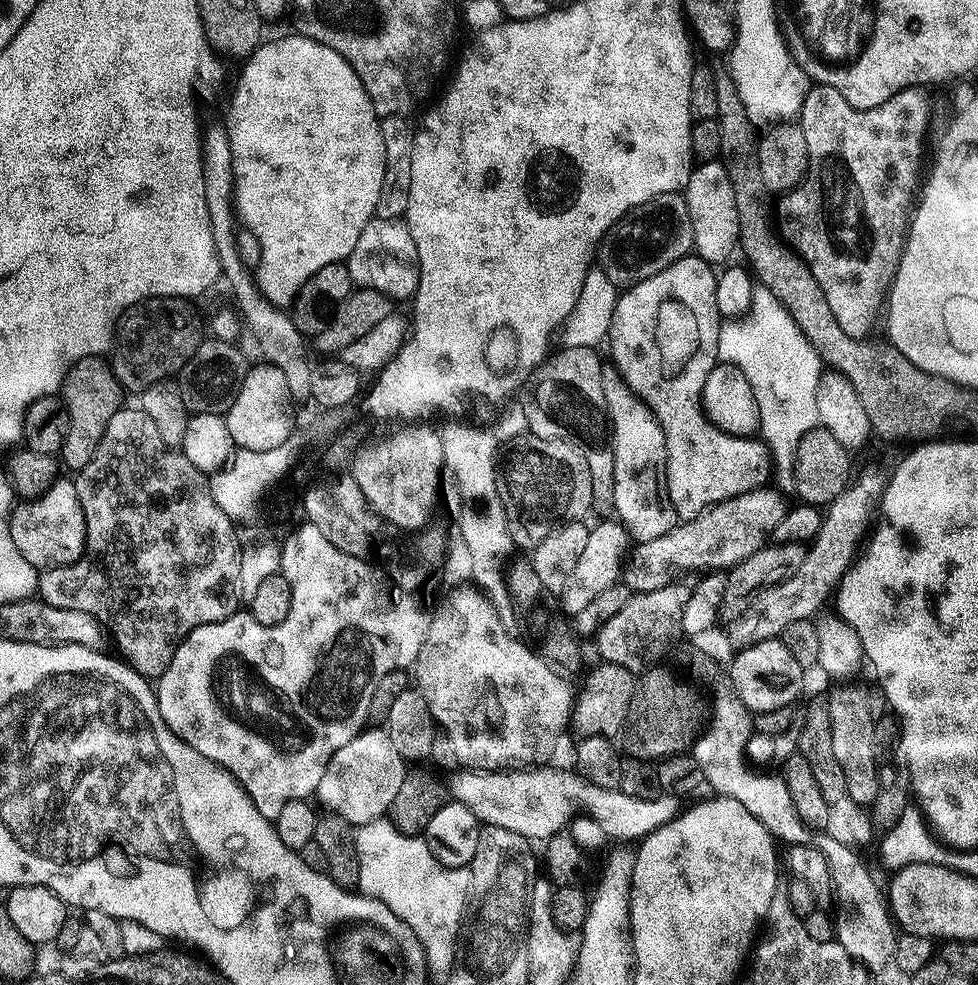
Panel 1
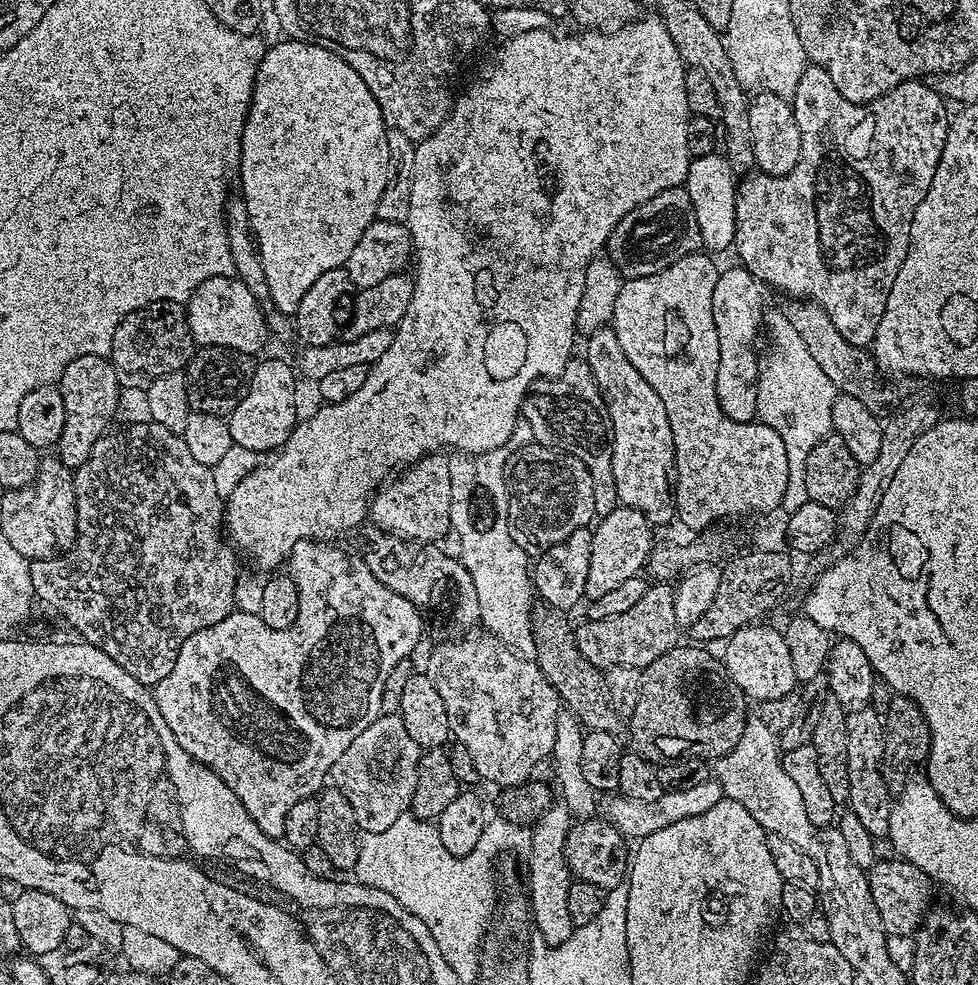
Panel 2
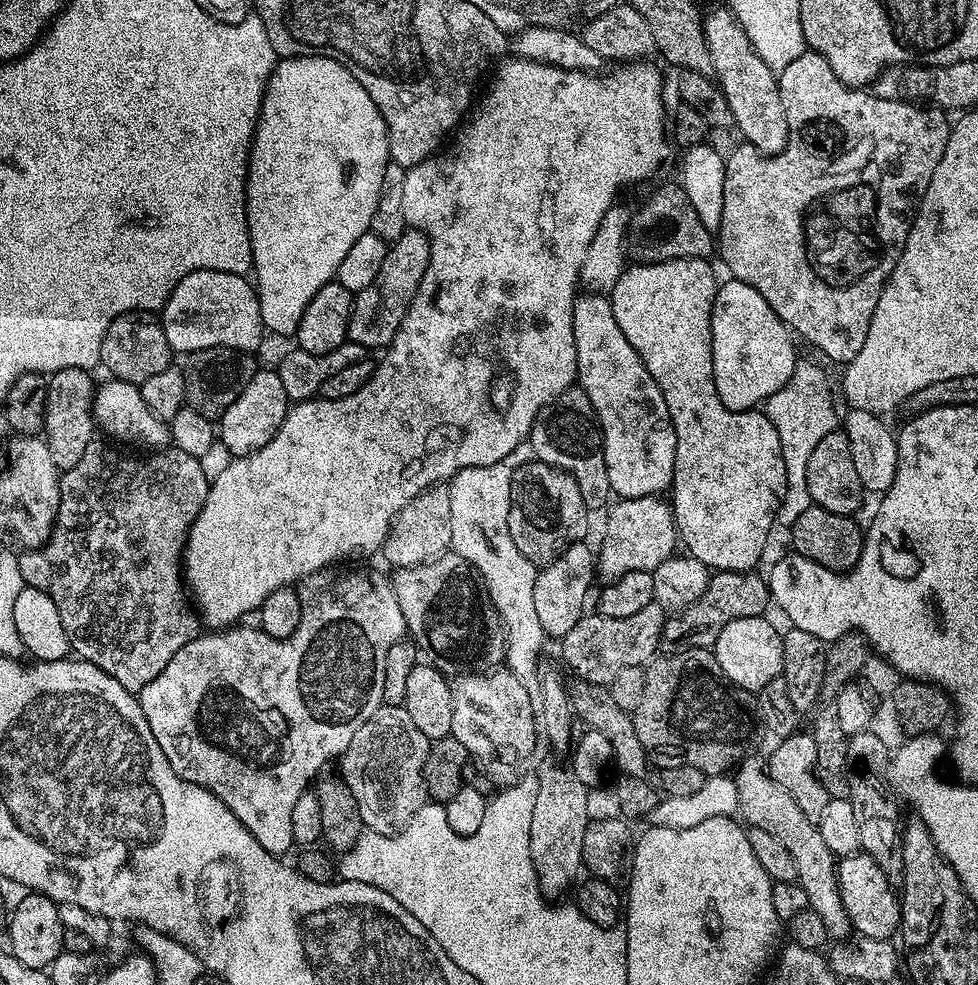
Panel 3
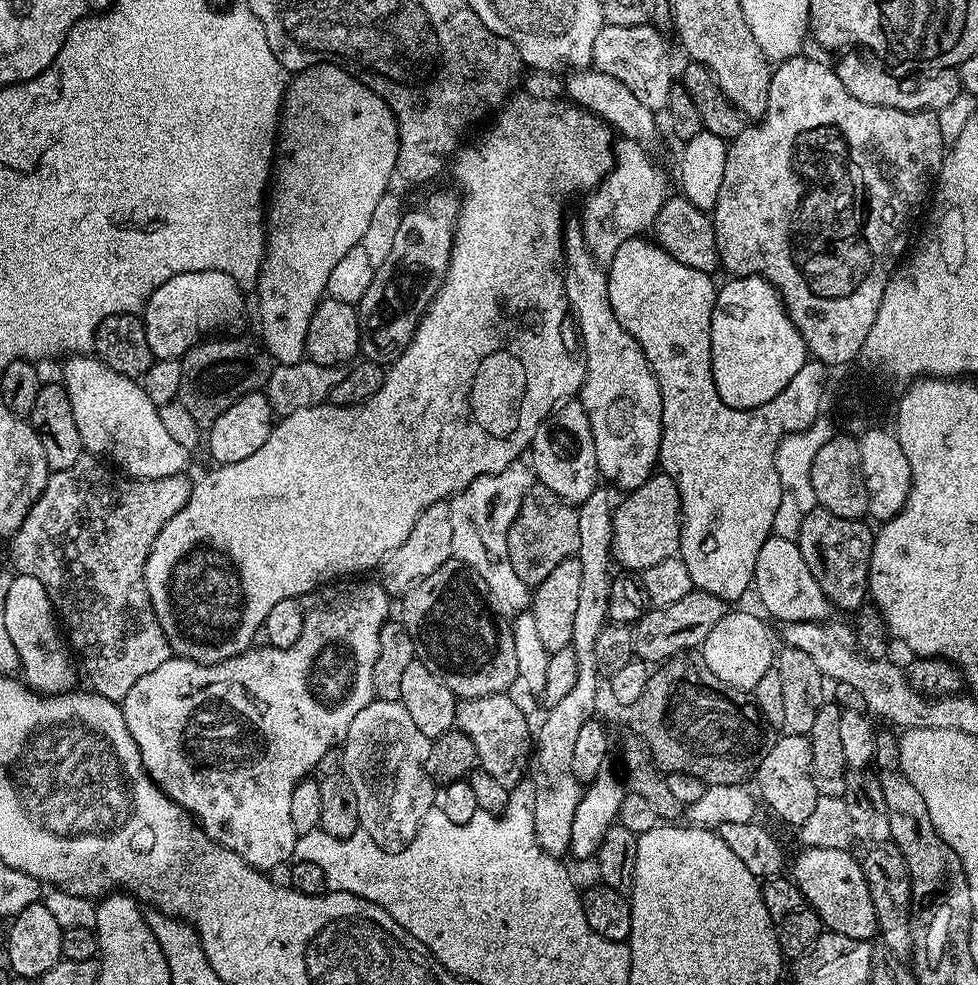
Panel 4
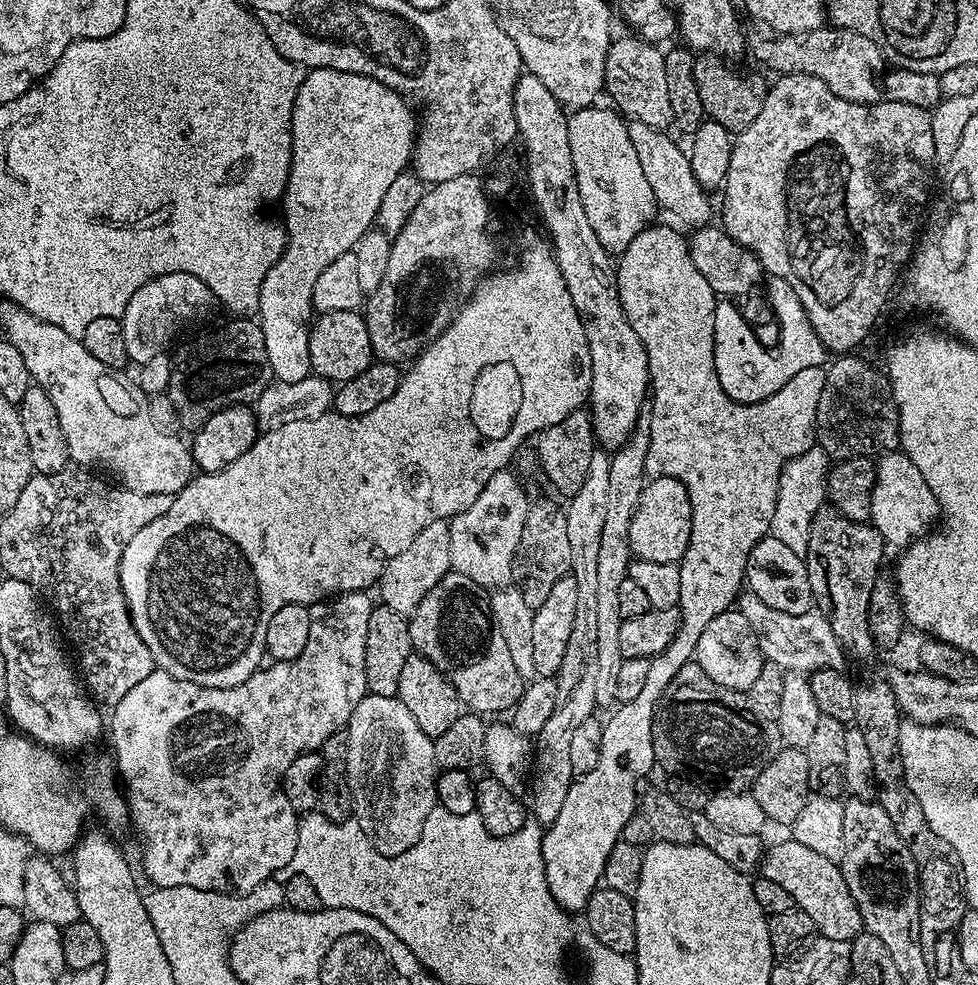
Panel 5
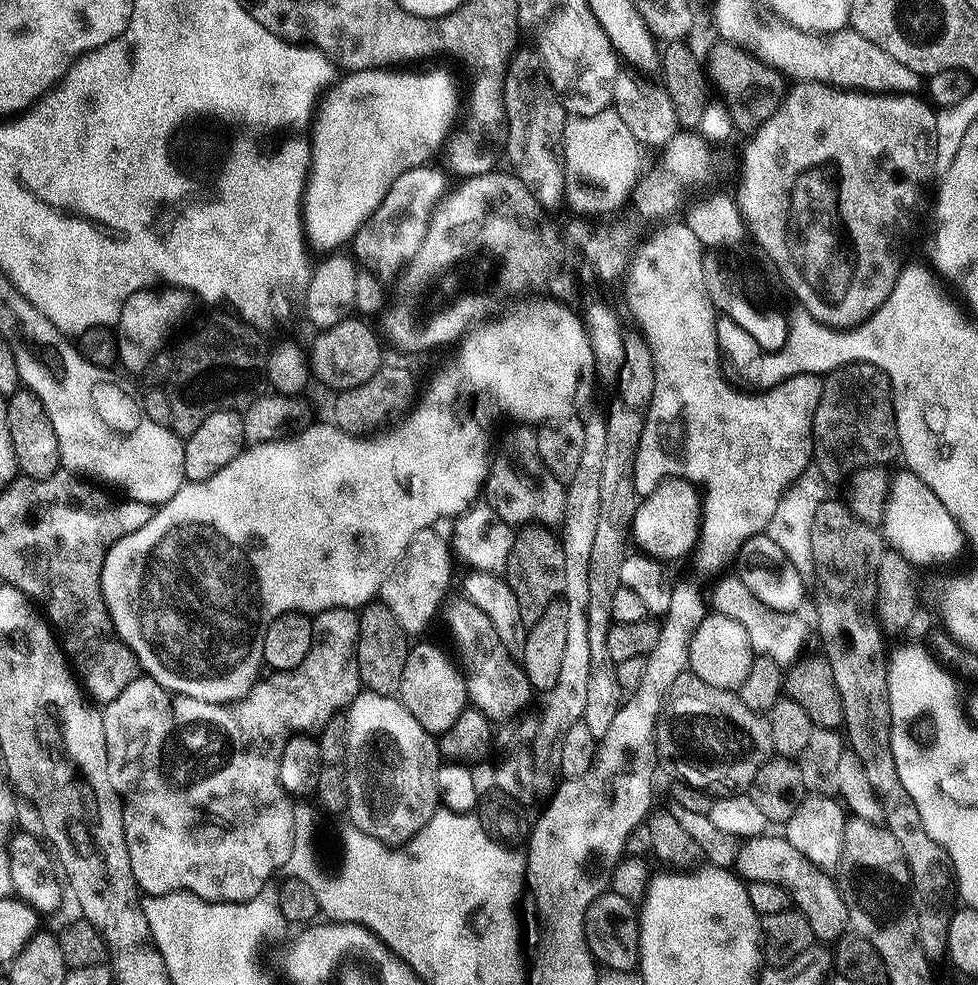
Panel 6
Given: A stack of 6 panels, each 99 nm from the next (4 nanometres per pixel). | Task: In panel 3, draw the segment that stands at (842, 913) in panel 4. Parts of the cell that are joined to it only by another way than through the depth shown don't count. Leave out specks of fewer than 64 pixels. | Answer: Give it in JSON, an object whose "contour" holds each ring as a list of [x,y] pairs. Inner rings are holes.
{"contour":[[[863,850],[843,857],[836,864],[836,881],[840,887],[840,897],[844,903],[846,914],[850,918],[853,929],[865,940],[892,940],[900,926],[900,902],[897,893],[888,889],[888,876],[883,872],[881,861],[875,860]]]}

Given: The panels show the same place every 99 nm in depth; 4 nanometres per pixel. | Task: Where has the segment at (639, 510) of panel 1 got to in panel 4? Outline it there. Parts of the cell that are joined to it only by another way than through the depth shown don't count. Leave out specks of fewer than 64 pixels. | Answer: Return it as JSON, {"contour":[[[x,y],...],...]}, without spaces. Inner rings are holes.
{"contour":[[[579,223],[564,225],[564,293],[568,299],[571,315],[576,316],[576,324],[580,327],[580,340],[584,343],[582,359],[584,361],[584,384],[580,387],[579,403],[584,405],[590,418],[590,426],[594,434],[594,450],[598,458],[600,475],[609,485],[617,484],[623,490],[631,490],[642,486],[657,471],[662,442],[662,394],[658,382],[652,373],[648,359],[642,354],[638,342],[614,318],[614,306],[610,306],[610,290],[608,289],[608,273],[605,265],[599,264],[594,254],[586,246],[584,229]]]}

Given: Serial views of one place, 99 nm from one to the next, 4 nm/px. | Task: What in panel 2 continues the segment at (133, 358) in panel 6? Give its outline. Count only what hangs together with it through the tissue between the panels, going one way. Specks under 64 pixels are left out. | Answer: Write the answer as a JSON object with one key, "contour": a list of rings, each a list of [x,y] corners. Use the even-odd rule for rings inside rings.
{"contour":[[[219,276],[208,278],[195,288],[185,305],[188,329],[193,341],[206,348],[229,348],[257,354],[270,337],[270,329],[263,307],[250,293],[249,287],[239,277]]]}

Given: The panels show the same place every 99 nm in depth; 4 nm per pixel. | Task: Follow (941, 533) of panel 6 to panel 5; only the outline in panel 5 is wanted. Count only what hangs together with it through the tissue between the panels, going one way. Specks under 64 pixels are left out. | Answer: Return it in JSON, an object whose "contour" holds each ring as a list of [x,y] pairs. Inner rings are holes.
{"contour":[[[902,450],[883,453],[875,461],[875,466],[876,485],[870,498],[870,523],[878,530],[885,545],[907,546],[912,541],[920,539],[937,523],[936,496],[930,490],[930,486],[926,486],[922,470],[918,470],[918,466],[914,466],[914,462],[910,462],[910,458]]]}

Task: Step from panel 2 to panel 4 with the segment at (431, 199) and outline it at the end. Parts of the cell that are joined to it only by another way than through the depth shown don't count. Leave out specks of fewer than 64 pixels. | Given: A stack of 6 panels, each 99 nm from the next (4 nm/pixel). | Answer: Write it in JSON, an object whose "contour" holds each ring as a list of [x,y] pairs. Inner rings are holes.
{"contour":[[[515,96],[495,113],[496,125],[477,144],[465,143],[451,161],[450,173],[460,187],[460,212],[452,234],[452,253],[444,283],[436,291],[435,298],[428,303],[428,308],[420,317],[420,325],[404,353],[385,371],[378,394],[366,398],[360,404],[325,402],[277,419],[270,438],[266,438],[266,442],[262,442],[262,447],[254,450],[250,458],[213,467],[213,472],[206,473],[200,481],[197,479],[186,506],[182,506],[182,510],[178,510],[178,514],[166,522],[152,543],[144,563],[144,588],[148,591],[152,613],[160,623],[164,637],[168,639],[168,647],[179,659],[193,660],[199,664],[221,664],[223,660],[241,656],[253,647],[255,640],[252,639],[261,633],[266,614],[270,614],[270,609],[276,603],[303,598],[341,578],[368,574],[372,567],[373,571],[384,557],[398,550],[398,546],[410,538],[410,530],[422,512],[435,504],[451,501],[462,489],[470,486],[470,482],[512,467],[523,457],[520,456],[523,452],[525,455],[531,449],[534,434],[538,434],[544,421],[557,408],[571,404],[579,397],[580,387],[584,384],[584,361],[577,353],[575,356],[564,341],[564,319],[570,316],[562,271],[566,223],[564,207],[575,194],[576,188],[581,194],[587,194],[598,187],[612,171],[614,132],[599,116],[582,107],[568,102],[555,104],[540,96]]]}

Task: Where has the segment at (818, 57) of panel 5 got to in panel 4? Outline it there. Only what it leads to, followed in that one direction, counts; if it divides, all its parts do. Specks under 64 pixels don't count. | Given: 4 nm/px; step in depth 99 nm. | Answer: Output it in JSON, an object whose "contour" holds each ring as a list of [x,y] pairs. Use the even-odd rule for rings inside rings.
{"contour":[[[848,50],[843,53],[840,61],[835,61],[834,67],[838,78],[842,78],[842,86],[858,102],[877,104],[887,108],[897,108],[903,112],[929,112],[938,113],[942,106],[954,102],[954,98],[962,90],[960,86],[960,73],[954,68],[938,68],[929,71],[929,76],[920,76],[913,84],[883,84],[880,81],[880,71],[884,64],[879,55],[871,50]]]}

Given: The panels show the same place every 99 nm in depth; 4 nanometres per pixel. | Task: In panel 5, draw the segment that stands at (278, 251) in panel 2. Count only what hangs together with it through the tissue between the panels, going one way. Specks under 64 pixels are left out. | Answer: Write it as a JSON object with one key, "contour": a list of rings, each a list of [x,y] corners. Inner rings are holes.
{"contour":[[[313,68],[305,75],[302,86],[298,90],[298,98],[294,102],[292,111],[292,161],[288,171],[288,181],[284,187],[284,198],[282,201],[282,219],[284,221],[284,231],[286,233],[286,247],[278,262],[270,266],[266,278],[262,282],[260,291],[260,307],[258,309],[258,323],[262,334],[266,338],[266,358],[270,358],[270,370],[273,377],[282,382],[297,382],[302,378],[313,375],[312,363],[310,362],[310,342],[308,341],[308,329],[314,319],[314,309],[312,307],[312,295],[316,289],[318,278],[322,278],[322,270],[334,262],[334,258],[342,258],[342,254],[353,251],[356,243],[366,234],[368,229],[376,224],[376,215],[382,198],[385,197],[386,190],[399,175],[406,172],[412,158],[412,148],[416,145],[416,129],[418,127],[417,117],[412,116],[413,109],[409,101],[403,96],[399,96],[394,90],[382,86],[369,76],[362,74],[350,74],[349,72],[339,72],[333,68]]]}

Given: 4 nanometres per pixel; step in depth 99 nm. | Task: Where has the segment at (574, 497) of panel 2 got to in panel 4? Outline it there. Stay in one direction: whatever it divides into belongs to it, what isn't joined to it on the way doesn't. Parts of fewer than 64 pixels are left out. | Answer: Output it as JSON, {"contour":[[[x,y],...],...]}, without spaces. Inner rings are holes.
{"contour":[[[532,486],[522,498],[522,506],[510,526],[508,549],[510,566],[522,582],[535,586],[547,578],[558,562],[575,557],[578,547],[578,511],[549,488]]]}

